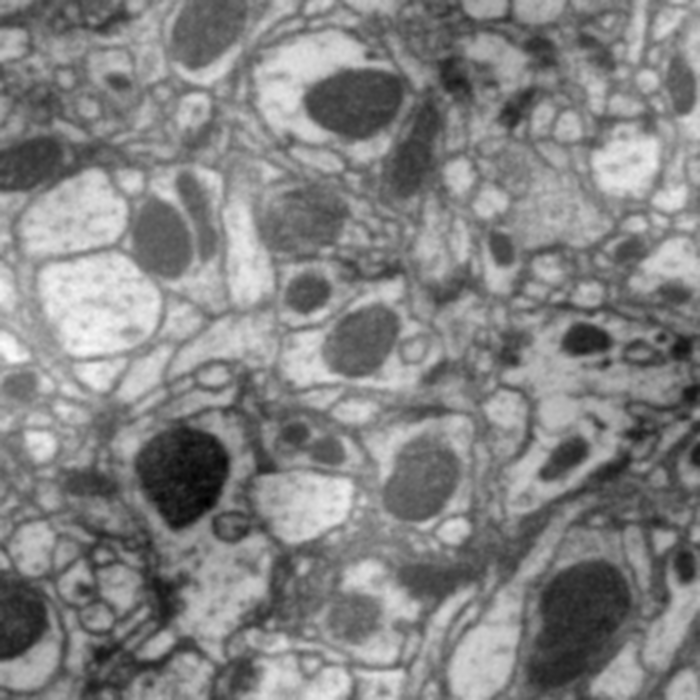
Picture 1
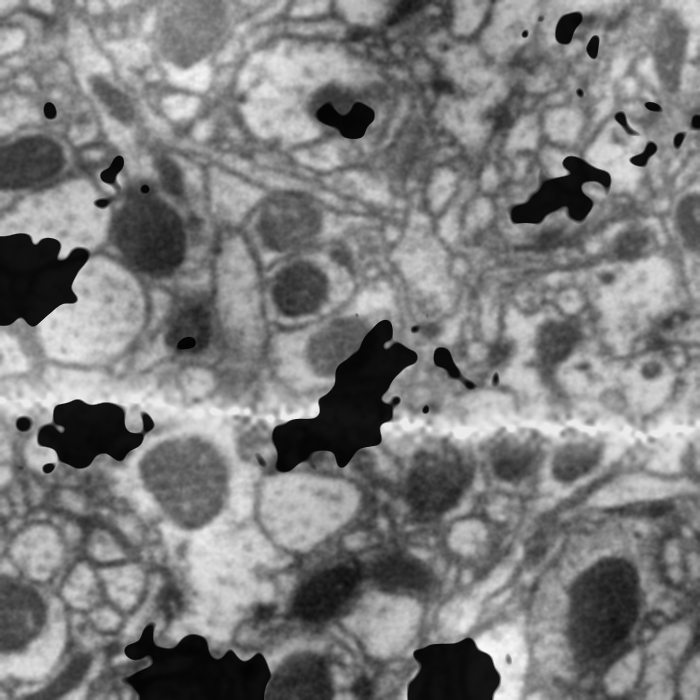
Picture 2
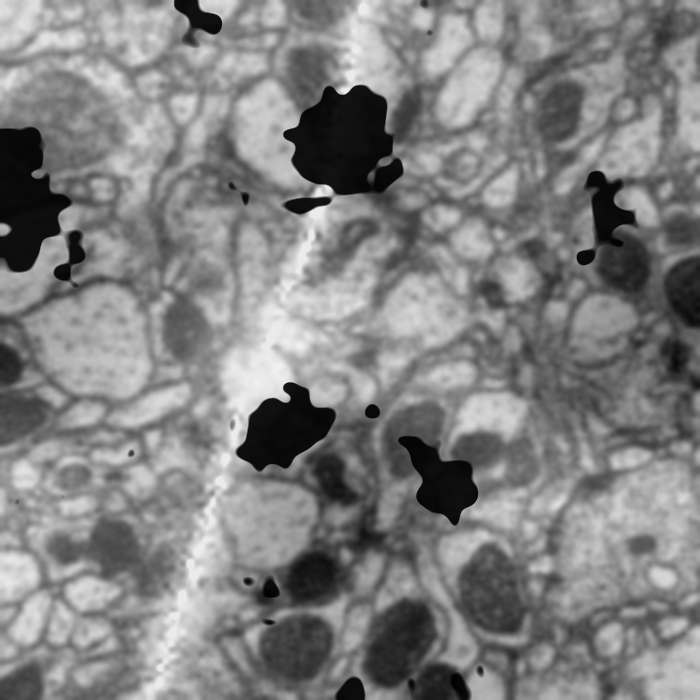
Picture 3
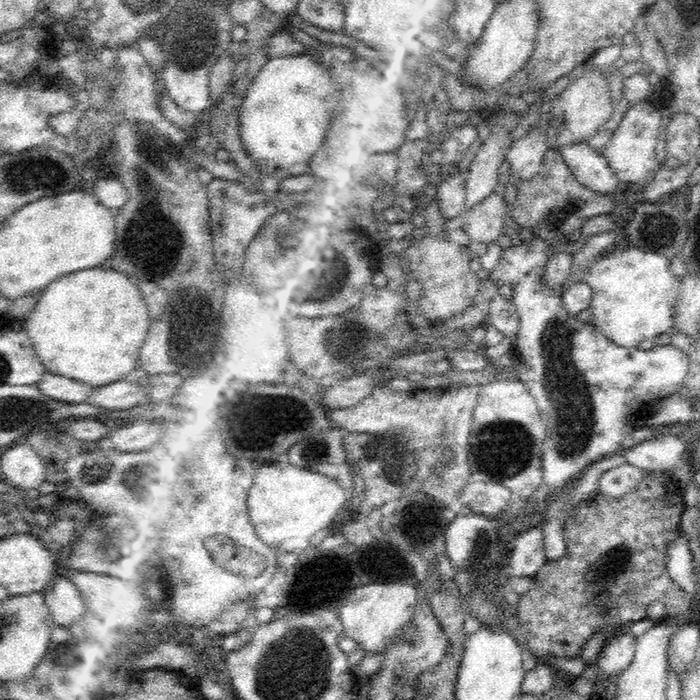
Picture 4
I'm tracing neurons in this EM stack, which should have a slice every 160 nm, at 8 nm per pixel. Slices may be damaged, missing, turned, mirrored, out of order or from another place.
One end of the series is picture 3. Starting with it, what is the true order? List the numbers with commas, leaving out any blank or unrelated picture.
3, 4, 2, 1

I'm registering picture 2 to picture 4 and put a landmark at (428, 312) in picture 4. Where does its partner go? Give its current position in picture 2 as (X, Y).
(413, 321)

